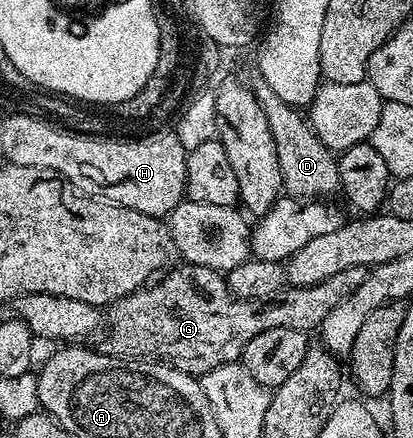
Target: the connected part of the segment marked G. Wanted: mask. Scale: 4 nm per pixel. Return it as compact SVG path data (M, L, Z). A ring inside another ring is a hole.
M187 263L180 264L179 269L171 268L161 279L155 280L153 283L147 284L141 289L137 289L134 293L129 293L126 297L121 297L119 301L115 301L108 309L108 329L110 325L110 338L104 345L105 352L112 357L129 357L131 359L153 359L159 363L171 365L174 369L179 369L191 375L201 375L212 371L216 367L226 365L229 361L238 361L241 358L244 347L248 347L248 343L252 343L252 339L256 339L256 335L260 335L269 329L301 329L303 331L317 330L322 324L322 320L328 315L328 311L332 311L332 307L337 307L339 303L344 303L344 299L348 299L348 295L352 295L352 291L356 291L356 287L360 287L360 283L364 283L368 269L367 266L357 265L356 267L347 267L345 271L339 271L336 275L332 275L328 279L324 279L315 285L299 285L290 287L281 295L273 298L269 303L260 301L244 301L234 296L226 286L226 278L221 272L212 267L198 266Z

